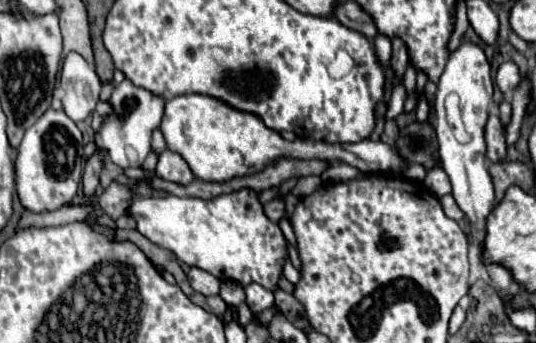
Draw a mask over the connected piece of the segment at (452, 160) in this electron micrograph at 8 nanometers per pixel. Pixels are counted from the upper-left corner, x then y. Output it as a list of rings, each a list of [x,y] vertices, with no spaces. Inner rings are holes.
[[[460,43],[456,51],[450,53],[446,69],[438,81],[436,91],[436,133],[440,139],[440,159],[442,169],[450,177],[452,183],[452,195],[458,203],[458,207],[468,217],[472,229],[474,229],[474,241],[478,243],[480,251],[484,251],[484,239],[486,239],[486,221],[492,213],[496,201],[494,201],[494,185],[488,173],[488,161],[486,161],[486,145],[484,145],[484,127],[488,121],[488,105],[492,101],[492,77],[490,77],[490,65],[488,59],[478,43]],[[458,97],[458,109],[462,119],[462,129],[454,129],[448,121],[446,113],[446,99]]]

